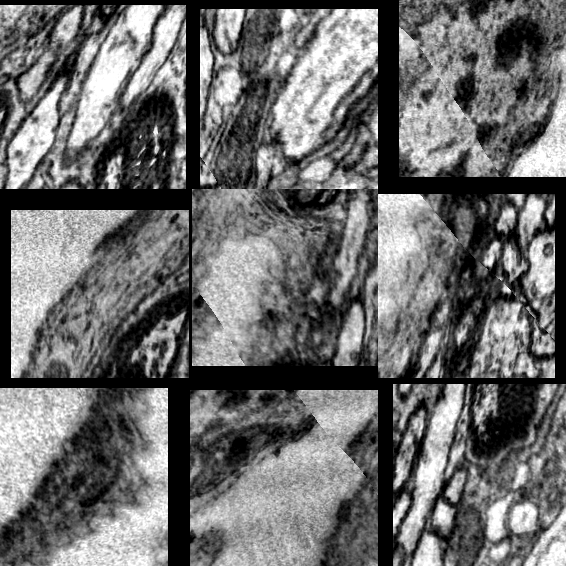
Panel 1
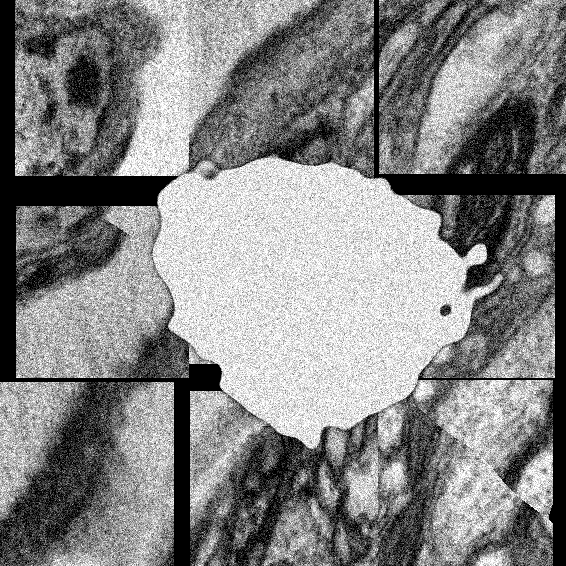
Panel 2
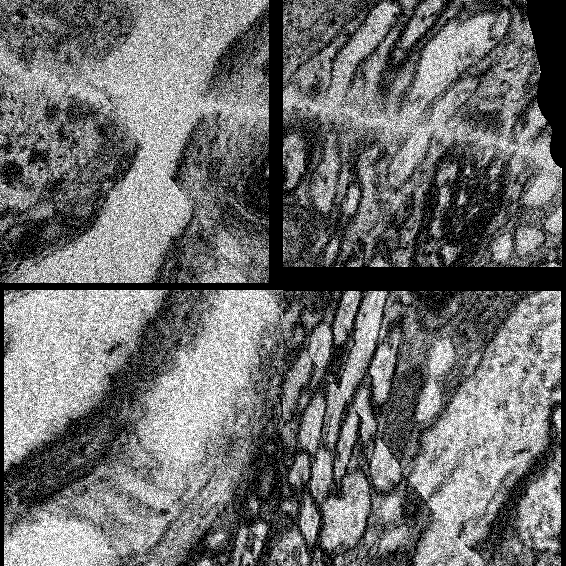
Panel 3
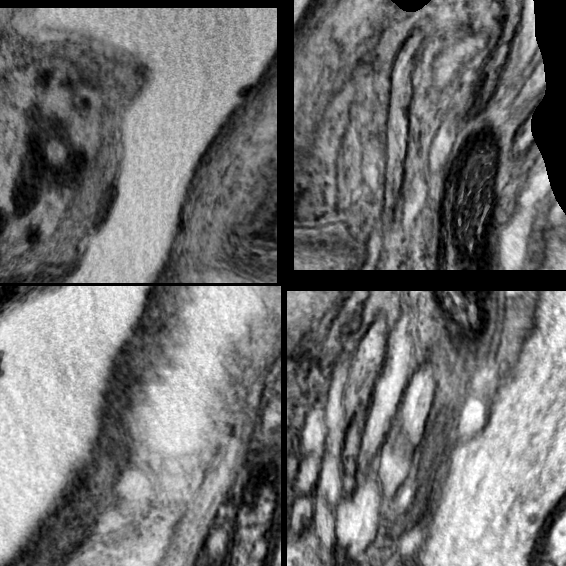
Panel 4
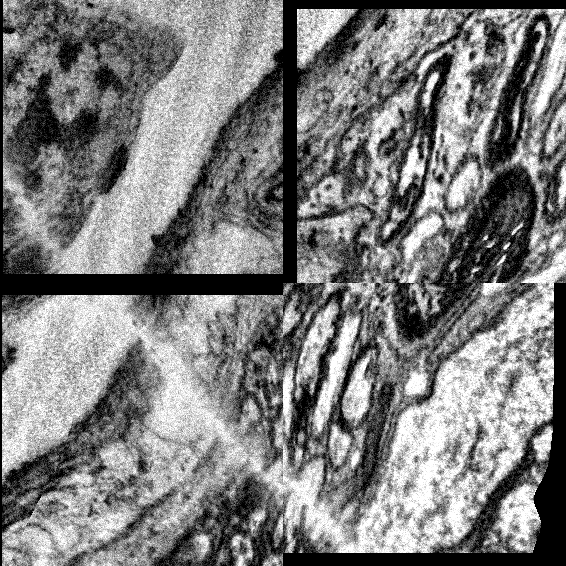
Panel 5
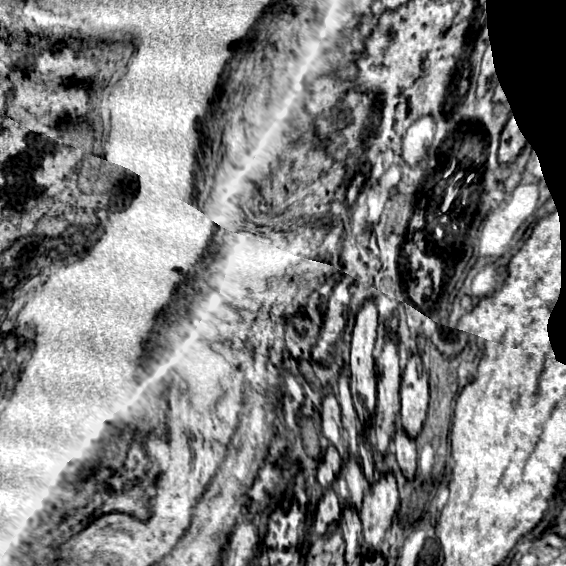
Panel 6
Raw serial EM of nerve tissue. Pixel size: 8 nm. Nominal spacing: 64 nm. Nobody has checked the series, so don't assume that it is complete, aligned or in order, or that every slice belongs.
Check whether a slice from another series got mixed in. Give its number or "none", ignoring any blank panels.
none

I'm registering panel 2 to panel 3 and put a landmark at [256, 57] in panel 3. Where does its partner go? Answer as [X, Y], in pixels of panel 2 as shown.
[261, 87]

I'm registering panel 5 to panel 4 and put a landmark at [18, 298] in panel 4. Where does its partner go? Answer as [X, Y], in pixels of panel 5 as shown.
[38, 267]

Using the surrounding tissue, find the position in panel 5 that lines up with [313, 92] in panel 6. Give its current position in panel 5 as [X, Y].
[356, 135]

